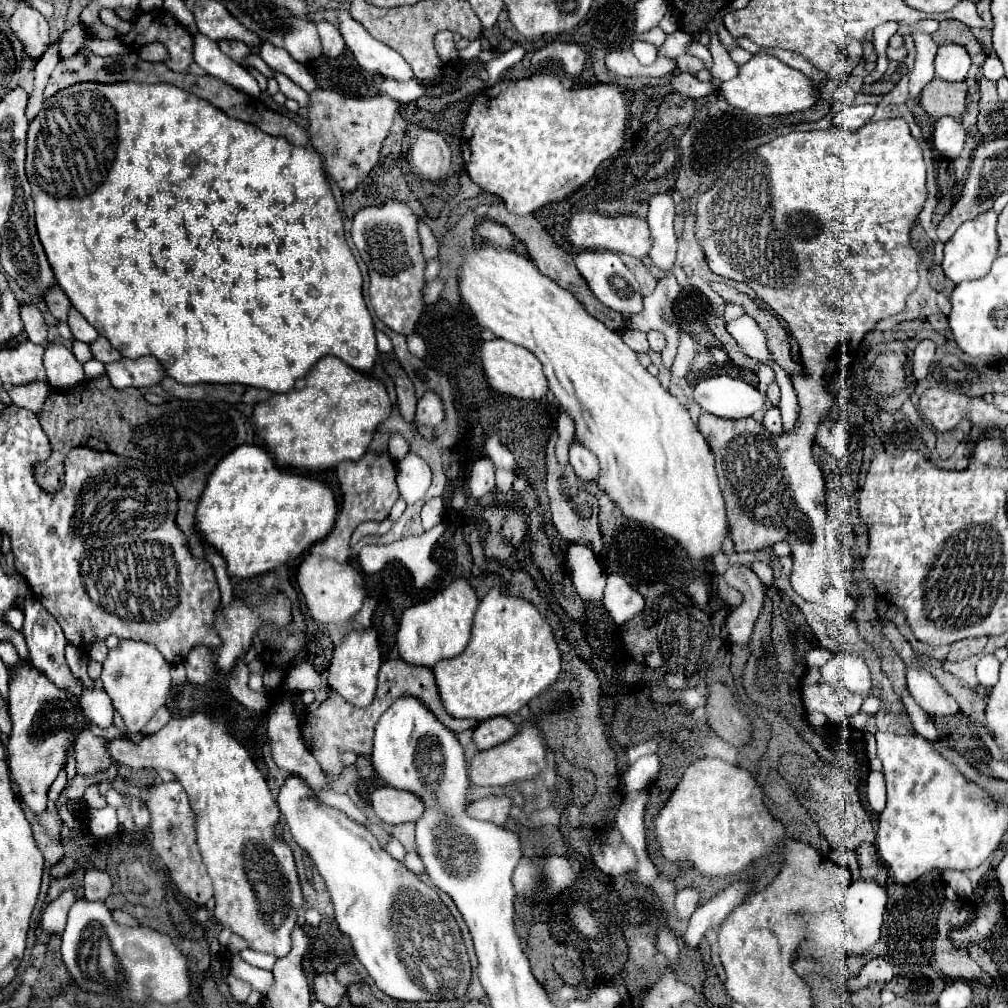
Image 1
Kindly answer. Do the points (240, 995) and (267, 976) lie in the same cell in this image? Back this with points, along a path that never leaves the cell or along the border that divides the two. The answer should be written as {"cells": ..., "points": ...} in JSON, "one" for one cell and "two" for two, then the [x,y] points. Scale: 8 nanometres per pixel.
{"cells":"two","points":[[229,973],[249,983],[252,992]]}

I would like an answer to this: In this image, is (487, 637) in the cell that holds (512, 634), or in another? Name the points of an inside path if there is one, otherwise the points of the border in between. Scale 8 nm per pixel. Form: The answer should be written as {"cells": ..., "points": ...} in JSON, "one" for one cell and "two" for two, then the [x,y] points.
{"cells":"one","points":[[499,640]]}

